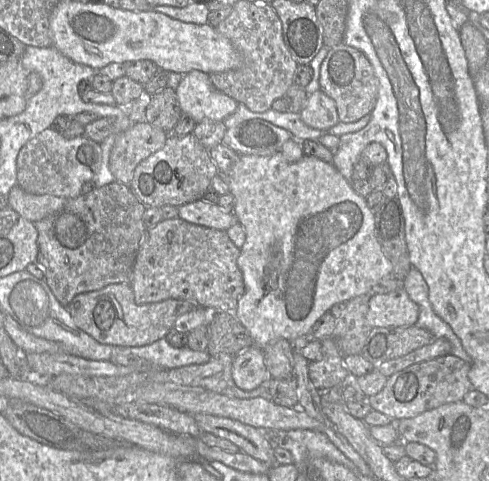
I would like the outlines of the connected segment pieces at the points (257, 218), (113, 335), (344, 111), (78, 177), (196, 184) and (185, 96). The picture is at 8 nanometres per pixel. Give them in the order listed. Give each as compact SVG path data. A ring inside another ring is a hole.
M281 152L269 156L241 155L227 173L230 193L235 198L233 213L244 228L246 240L240 248L237 259L243 274L244 293L238 300L234 315L246 328L254 346L264 349L275 340L284 338L292 340L300 336L309 336L315 322L336 303L349 301L354 297L372 293L372 288L383 277L392 275L392 263L385 256L376 236L375 213L368 207L365 197L357 194L348 181L333 164L314 156L305 155L297 162L288 162Z
M115 283L91 292L76 295L67 309L78 328L101 344L140 347L165 338L181 315L198 306L187 300L167 299L156 303L137 305L128 283Z
M341 42L331 47L320 68L320 90L331 97L337 106L339 120L355 122L371 114L378 93L377 78L367 57L358 49Z
M43 130L30 139L17 157L17 182L26 192L73 199L81 194L85 182L93 180L102 160L101 145L84 135L67 139L61 133Z
M193 133L185 136L169 134L161 149L137 165L129 186L146 207L161 208L165 205L180 207L202 199L218 171L209 150Z
M192 70L185 74L176 88L176 95L182 113L186 113L197 123L203 120L223 121L233 114L238 102L214 87L210 76L199 70Z

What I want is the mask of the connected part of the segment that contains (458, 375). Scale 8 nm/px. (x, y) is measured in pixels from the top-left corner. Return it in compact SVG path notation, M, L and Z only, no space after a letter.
M452 354L413 364L388 377L384 388L368 397L369 403L373 410L387 415L392 421L414 418L444 404L463 401L472 390L469 371L470 364Z

